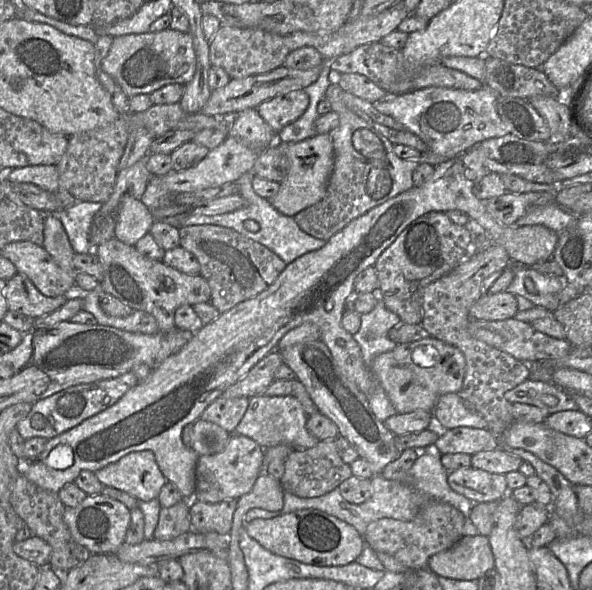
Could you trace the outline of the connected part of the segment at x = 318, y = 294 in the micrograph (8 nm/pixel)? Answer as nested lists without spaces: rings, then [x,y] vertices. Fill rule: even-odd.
[[[469,149],[437,164],[429,181],[421,186],[414,186],[355,218],[326,241],[322,248],[308,252],[287,264],[266,290],[220,313],[214,321],[204,324],[186,345],[154,368],[146,382],[129,389],[115,404],[85,419],[79,425],[48,439],[41,453],[23,460],[21,473],[37,486],[58,494],[64,485],[74,483],[75,478],[83,470],[95,472],[131,452],[150,450],[154,453],[159,469],[167,481],[172,482],[183,498],[190,502],[194,498],[195,470],[200,456],[184,444],[182,440],[184,427],[200,419],[205,409],[220,398],[226,388],[235,384],[269,353],[277,350],[284,335],[303,323],[318,326],[320,339],[329,349],[342,373],[367,395],[373,389],[375,379],[362,358],[359,344],[343,328],[342,316],[351,302],[351,297],[357,293],[354,282],[358,274],[374,266],[382,252],[415,219],[432,211],[445,213],[460,210],[484,228],[491,239],[491,245],[502,246],[507,251],[511,262],[521,266],[531,266],[539,265],[553,257],[559,239],[556,232],[543,225],[516,227],[498,223],[488,213],[485,201],[474,195],[475,184],[488,173],[490,172],[482,162],[481,153],[475,149]]]

